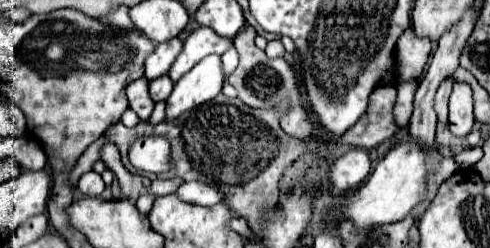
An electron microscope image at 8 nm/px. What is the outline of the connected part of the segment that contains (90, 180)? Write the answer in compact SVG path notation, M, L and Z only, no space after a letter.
M87 172L87 174L83 174L83 176L79 178L77 188L79 188L79 192L83 192L85 196L99 196L99 194L105 190L105 184L103 184L101 174L97 174L97 172Z

